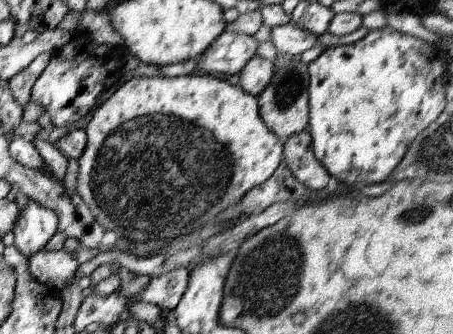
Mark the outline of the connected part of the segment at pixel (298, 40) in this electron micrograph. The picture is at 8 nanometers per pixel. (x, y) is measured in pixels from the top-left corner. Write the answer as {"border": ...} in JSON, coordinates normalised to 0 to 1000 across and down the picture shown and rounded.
{"border":[[[645,66],[598,84],[596,123],[611,153],[642,171],[660,171],[673,150],[704,129],[693,102],[653,81]]]}

